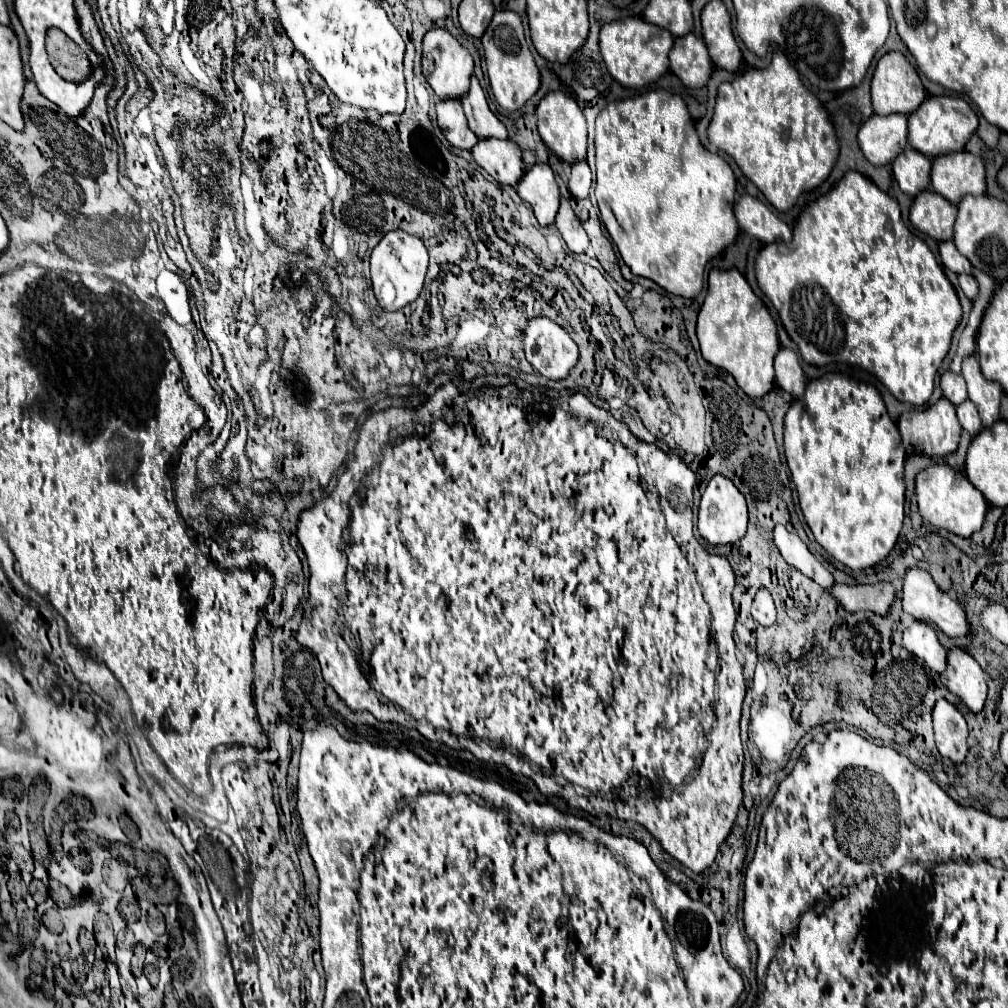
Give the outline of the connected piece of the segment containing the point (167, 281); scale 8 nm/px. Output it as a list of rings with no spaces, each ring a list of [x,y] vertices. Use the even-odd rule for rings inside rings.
[[[163,271],[157,277],[157,289],[165,303],[165,309],[171,319],[175,319],[181,325],[191,323],[191,311],[189,311],[189,291],[183,283],[183,279],[177,273]]]

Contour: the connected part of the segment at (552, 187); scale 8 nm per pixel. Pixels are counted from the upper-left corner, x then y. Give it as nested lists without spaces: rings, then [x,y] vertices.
[[[549,165],[531,167],[517,183],[517,193],[527,201],[539,221],[539,225],[551,225],[559,209],[559,185]]]

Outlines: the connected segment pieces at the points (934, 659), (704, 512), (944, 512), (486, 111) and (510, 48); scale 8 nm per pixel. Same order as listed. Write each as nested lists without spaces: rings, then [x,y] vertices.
[[[913,621],[903,633],[903,647],[915,657],[925,661],[935,673],[943,673],[947,667],[947,651],[941,645],[935,629],[929,623]]]
[[[713,475],[701,493],[701,503],[697,511],[697,529],[703,539],[713,545],[731,545],[745,535],[747,529],[747,503],[741,491],[725,475]]]
[[[931,465],[917,475],[915,493],[917,493],[921,517],[929,521],[933,527],[945,529],[959,537],[971,537],[975,531],[983,527],[983,519],[987,513],[987,501],[961,471],[955,471],[949,465]]]
[[[471,77],[471,89],[469,93],[461,99],[467,121],[471,131],[479,137],[479,139],[507,139],[507,129],[505,125],[493,115],[493,111],[487,105],[485,93],[477,81],[477,77]]]
[[[497,11],[493,15],[493,21],[489,23],[487,31],[481,37],[483,49],[485,49],[485,65],[487,65],[487,77],[491,83],[491,91],[497,99],[497,103],[507,111],[517,111],[525,105],[527,99],[531,99],[539,85],[541,75],[535,65],[535,59],[529,51],[529,45],[525,41],[521,19],[515,11]]]

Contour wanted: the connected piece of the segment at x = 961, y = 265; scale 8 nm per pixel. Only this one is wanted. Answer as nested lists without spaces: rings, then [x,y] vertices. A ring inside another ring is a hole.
[[[943,241],[943,243],[939,243],[939,253],[941,253],[943,265],[945,265],[949,271],[953,271],[953,273],[971,273],[973,267],[971,267],[969,259],[963,257],[963,255],[957,251],[957,247],[955,247],[953,241]]]

